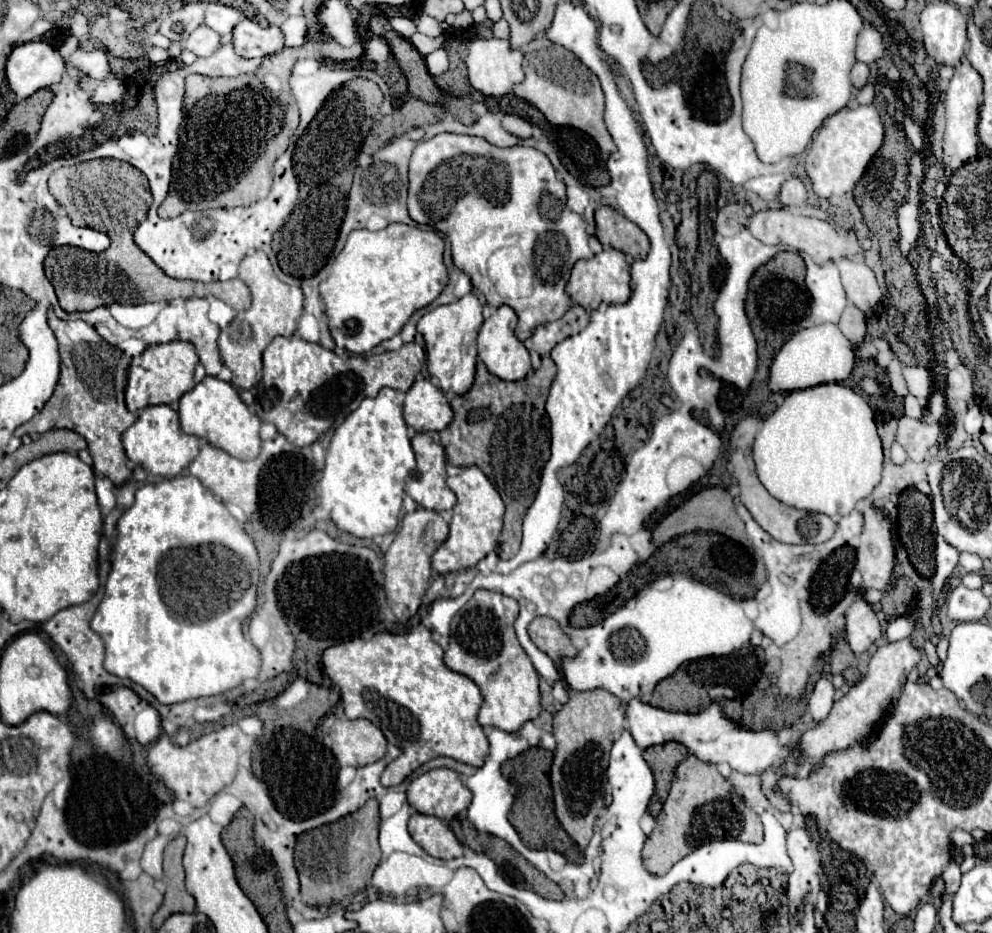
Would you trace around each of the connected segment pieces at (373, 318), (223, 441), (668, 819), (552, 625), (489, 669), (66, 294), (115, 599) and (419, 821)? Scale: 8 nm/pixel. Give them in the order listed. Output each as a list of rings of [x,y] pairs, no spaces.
[[[391,223],[381,231],[357,229],[351,231],[343,251],[333,263],[331,275],[319,285],[321,299],[325,301],[325,313],[329,317],[329,329],[337,343],[351,353],[367,353],[381,341],[397,335],[409,317],[427,307],[447,285],[447,267],[443,263],[445,243],[435,231],[409,227],[403,223]]]
[[[207,375],[201,383],[197,383],[189,393],[185,393],[181,397],[179,419],[181,419],[181,429],[187,435],[195,435],[199,439],[205,439],[213,447],[225,451],[227,455],[231,455],[235,459],[249,461],[249,459],[255,459],[259,455],[261,421],[241,401],[241,397],[237,395],[237,391],[231,383],[225,383],[217,377]]]
[[[689,755],[679,763],[669,791],[667,801],[663,803],[663,815],[657,817],[653,833],[647,837],[641,859],[645,869],[651,875],[665,875],[679,859],[695,851],[699,845],[717,839],[737,839],[747,843],[763,841],[763,825],[759,815],[749,809],[731,789],[727,779],[715,769],[715,765]]]
[[[535,617],[529,627],[529,637],[531,641],[543,651],[547,653],[553,661],[559,661],[565,655],[575,655],[575,647],[571,645],[569,637],[561,631],[559,623],[551,617]]]
[[[487,589],[475,591],[475,595],[455,613],[451,621],[451,643],[445,651],[445,665],[473,679],[481,689],[483,705],[479,709],[479,723],[509,733],[519,731],[525,721],[535,719],[541,711],[537,671],[513,631],[517,611],[517,601],[503,593]]]
[[[95,159],[73,167],[61,167],[49,177],[49,191],[55,201],[65,207],[73,225],[107,233],[111,239],[109,249],[101,253],[49,251],[45,257],[45,269],[51,269],[51,281],[63,311],[91,311],[111,303],[137,305],[147,301],[171,301],[187,297],[217,297],[231,305],[235,311],[245,311],[251,307],[251,293],[247,293],[247,285],[243,285],[243,281],[229,279],[213,281],[207,285],[197,281],[179,281],[167,277],[135,245],[127,215],[133,217],[137,211],[136,218],[140,220],[151,205],[151,191],[147,177],[129,163],[117,159]]]
[[[179,475],[173,479],[163,479],[161,483],[155,483],[155,485],[147,483],[141,489],[137,489],[133,507],[127,509],[117,523],[117,543],[113,549],[111,573],[107,577],[103,601],[99,603],[91,619],[91,629],[95,629],[95,633],[99,633],[99,637],[103,637],[103,643],[105,643],[105,669],[121,679],[129,679],[141,685],[163,705],[175,705],[189,699],[221,695],[225,691],[239,687],[245,679],[257,677],[261,669],[261,653],[243,635],[243,621],[245,617],[253,613],[255,601],[257,601],[257,583],[259,583],[257,565],[259,565],[259,559],[257,559],[257,549],[253,545],[253,539],[245,533],[243,525],[227,511],[225,503],[221,503],[205,485],[201,485],[199,479],[191,475]]]
[[[413,813],[409,819],[409,833],[431,857],[455,859],[463,855],[463,845],[439,817]]]

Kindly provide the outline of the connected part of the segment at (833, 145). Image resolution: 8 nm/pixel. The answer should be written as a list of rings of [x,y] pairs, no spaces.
[[[859,105],[857,109],[841,109],[827,117],[815,131],[811,147],[807,149],[805,169],[813,181],[813,191],[819,197],[851,193],[857,181],[863,177],[865,167],[883,145],[883,123],[873,105]]]

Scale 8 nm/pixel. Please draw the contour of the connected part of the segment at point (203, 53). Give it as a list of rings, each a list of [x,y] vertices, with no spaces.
[[[207,25],[197,27],[197,29],[189,35],[189,39],[187,39],[187,43],[185,43],[185,49],[193,51],[193,53],[199,55],[199,57],[209,57],[209,55],[213,55],[219,47],[221,47],[221,35],[215,33],[213,29],[209,29]]]

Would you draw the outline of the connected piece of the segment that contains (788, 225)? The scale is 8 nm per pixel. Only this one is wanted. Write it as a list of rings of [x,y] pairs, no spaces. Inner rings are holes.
[[[765,209],[759,213],[753,213],[747,223],[749,231],[753,237],[767,245],[789,245],[797,251],[805,251],[811,255],[811,259],[817,265],[825,265],[829,261],[839,261],[839,259],[855,259],[863,257],[863,247],[855,235],[853,229],[841,229],[831,221],[823,221],[817,217],[805,217],[801,213],[791,213],[789,209]]]

